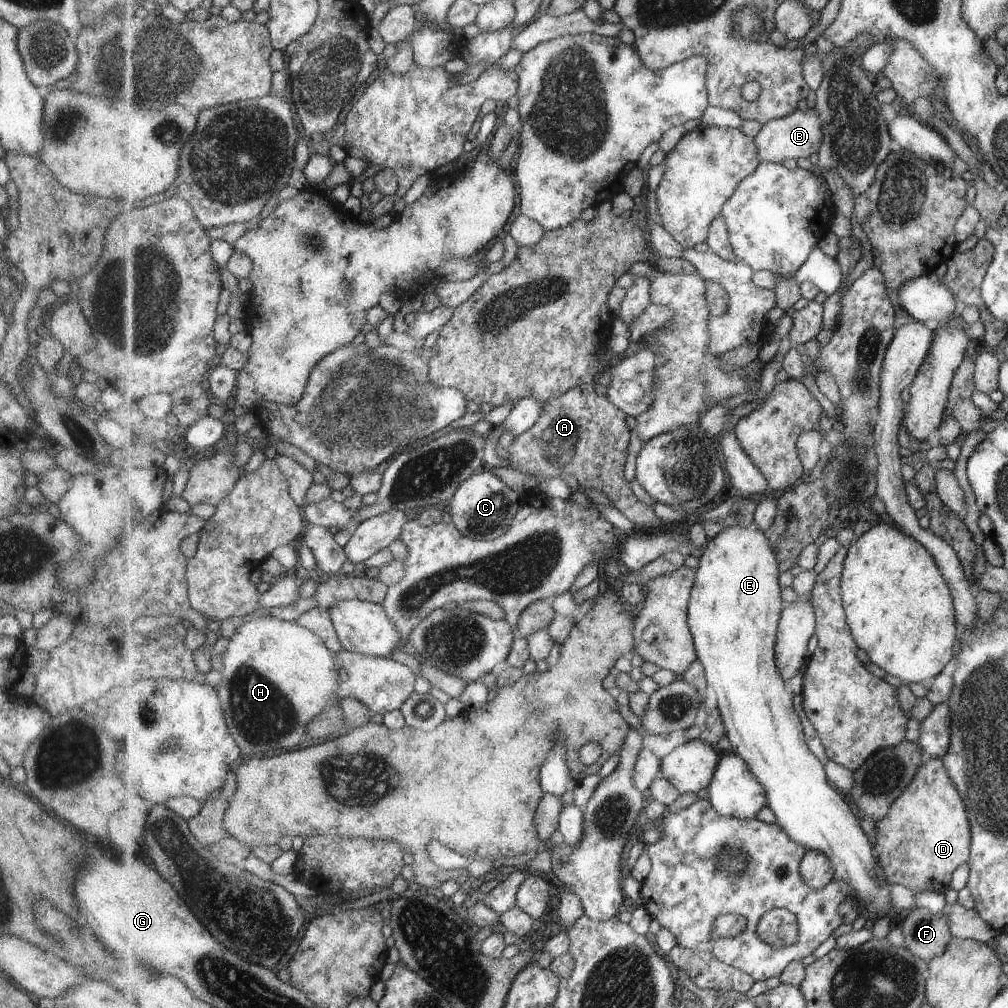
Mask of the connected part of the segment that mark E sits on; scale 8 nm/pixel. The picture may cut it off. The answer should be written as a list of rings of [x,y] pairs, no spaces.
[[[731,526],[725,528],[723,532],[719,532],[715,538],[707,539],[707,545],[699,560],[700,563],[696,569],[696,581],[688,606],[689,626],[696,644],[697,656],[704,664],[705,674],[712,690],[712,701],[719,706],[719,712],[723,714],[725,728],[727,728],[727,737],[732,747],[731,752],[736,755],[741,755],[741,758],[744,758],[745,762],[748,762],[749,768],[751,768],[753,774],[755,774],[757,778],[761,780],[761,784],[765,786],[769,798],[768,807],[775,812],[777,823],[785,828],[785,832],[787,832],[795,842],[799,842],[801,846],[805,846],[807,851],[815,850],[815,852],[821,852],[821,854],[825,854],[825,856],[831,860],[831,864],[833,864],[833,868],[835,868],[834,880],[845,882],[847,886],[853,888],[851,895],[854,897],[856,905],[862,908],[865,913],[873,919],[891,916],[891,914],[893,914],[893,892],[891,892],[891,882],[885,880],[883,874],[881,874],[880,859],[877,858],[876,847],[873,846],[872,838],[869,838],[869,835],[865,834],[861,819],[855,814],[855,810],[851,808],[851,804],[843,798],[843,795],[837,790],[837,787],[835,787],[832,782],[829,782],[829,777],[825,770],[825,763],[821,762],[821,759],[818,759],[816,754],[813,754],[813,751],[809,748],[803,723],[801,722],[801,718],[797,716],[797,712],[795,712],[795,704],[793,704],[795,695],[789,690],[788,684],[785,682],[783,674],[781,674],[780,666],[777,666],[777,634],[780,632],[780,622],[784,613],[785,604],[782,598],[783,590],[781,584],[779,584],[780,562],[776,556],[776,551],[773,550],[773,544],[770,538],[765,531],[756,526]]]

